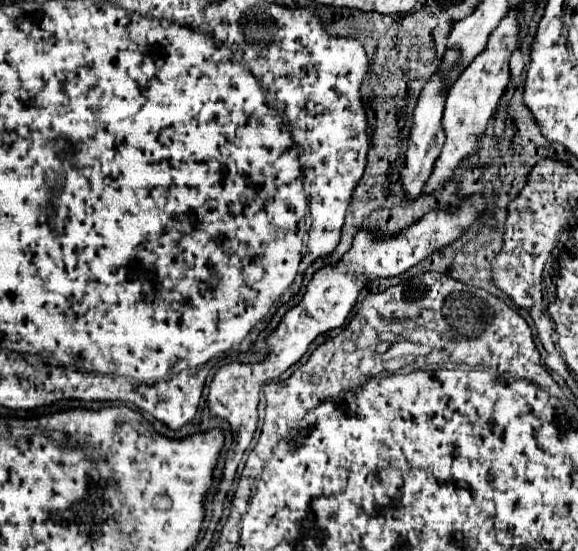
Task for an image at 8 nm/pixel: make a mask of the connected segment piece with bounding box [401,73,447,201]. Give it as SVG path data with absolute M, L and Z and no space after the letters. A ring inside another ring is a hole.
M435 73L429 79L429 83L425 85L425 89L421 91L417 107L413 111L413 123L411 123L411 133L409 133L407 151L405 151L405 167L401 171L401 183L403 183L403 193L405 193L407 201L415 201L421 195L421 189L433 171L433 163L443 149L445 133L441 127L441 117L443 117L443 105L445 105L447 93L443 93L439 89L441 87L439 83L441 83L441 77L439 77L439 73Z

